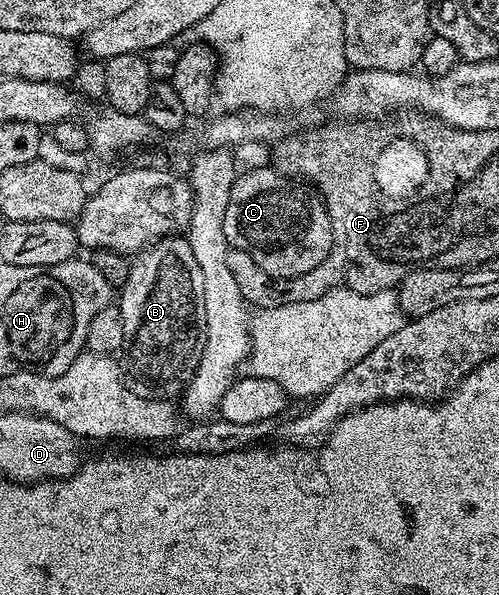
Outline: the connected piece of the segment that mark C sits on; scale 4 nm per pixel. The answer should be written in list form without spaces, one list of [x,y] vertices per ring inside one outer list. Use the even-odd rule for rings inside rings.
[[[265,165],[253,171],[237,174],[230,189],[230,205],[226,205],[226,241],[229,248],[245,251],[271,279],[293,279],[302,273],[310,273],[326,257],[332,248],[332,222],[324,200],[315,190],[299,187],[299,182],[280,174],[275,167]]]

